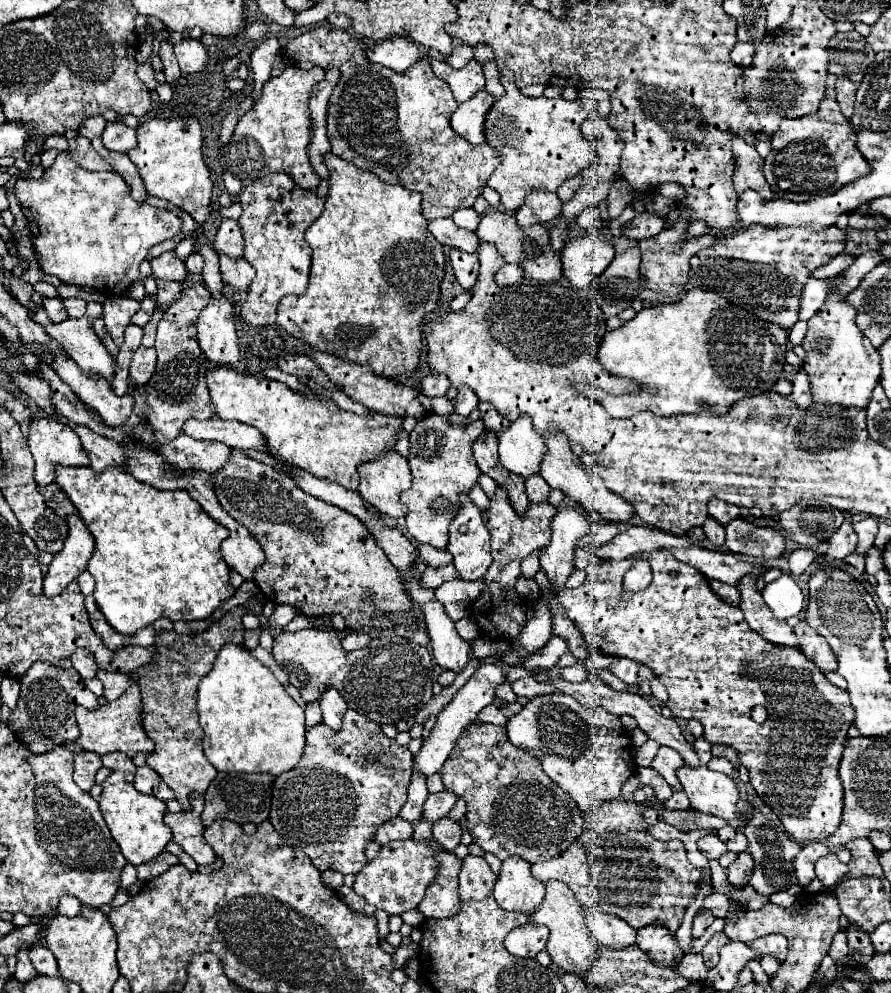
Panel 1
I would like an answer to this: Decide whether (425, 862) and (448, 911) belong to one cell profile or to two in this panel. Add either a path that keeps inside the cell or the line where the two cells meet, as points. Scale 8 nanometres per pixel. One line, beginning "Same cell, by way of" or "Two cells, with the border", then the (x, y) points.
Two cells, with the border (416, 909), (416, 906), (424, 899), (431, 881), (436, 877), (438, 863), (436, 862), (435, 855), (438, 852)

